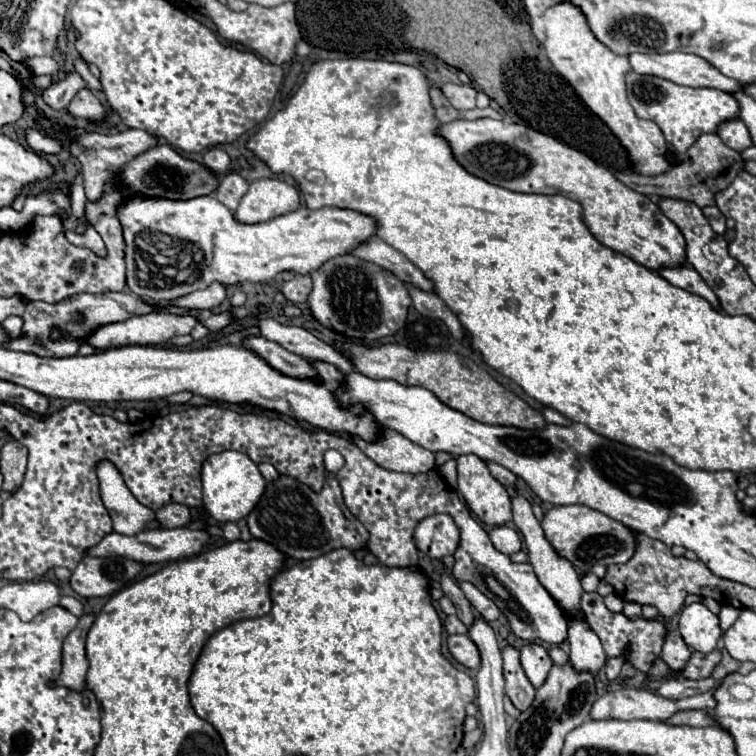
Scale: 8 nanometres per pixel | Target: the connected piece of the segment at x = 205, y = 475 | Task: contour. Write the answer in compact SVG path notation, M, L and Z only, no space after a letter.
M235 450L211 454L203 462L201 482L203 482L203 506L219 522L237 522L245 518L251 512L251 508L257 504L259 496L267 486L265 478L257 470L257 464L251 462L243 452L235 452Z

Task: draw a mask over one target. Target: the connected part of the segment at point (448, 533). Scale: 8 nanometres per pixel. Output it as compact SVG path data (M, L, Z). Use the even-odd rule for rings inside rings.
M449 514L423 518L415 528L415 544L429 558L443 558L459 548L459 528Z

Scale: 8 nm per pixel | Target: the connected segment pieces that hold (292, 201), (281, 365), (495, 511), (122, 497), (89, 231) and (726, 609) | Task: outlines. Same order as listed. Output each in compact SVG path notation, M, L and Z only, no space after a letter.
M277 178L255 180L243 196L235 218L243 224L267 222L275 216L297 210L301 204L299 190Z
M251 336L245 340L247 346L257 352L261 358L265 358L275 370L293 376L293 378L311 378L315 376L315 370L309 366L309 362L301 356L295 356L287 352L285 348L279 348L279 344L263 340L261 336Z
M457 456L457 474L457 493L483 524L499 526L511 520L511 498L479 456Z
M109 460L97 462L97 478L101 488L101 498L105 508L111 514L113 530L117 534L133 536L145 528L149 520L155 518L155 512L143 506L125 486L123 476L117 466Z
M87 226L85 228L85 232L75 232L75 230L67 230L65 232L65 236L67 236L67 240L71 242L71 244L75 244L75 246L85 246L85 248L91 248L95 254L99 254L99 256L103 256L103 252L105 252L105 246L103 246L103 240L101 240L101 236L93 230L93 226Z
M729 605L722 606L718 615L720 620L720 627L725 632L730 626L733 625L735 620L739 617L740 610Z

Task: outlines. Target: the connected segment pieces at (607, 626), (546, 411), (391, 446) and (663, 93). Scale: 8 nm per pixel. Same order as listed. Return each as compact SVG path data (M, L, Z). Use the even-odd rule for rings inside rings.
M583 592L581 612L583 612L589 628L599 636L607 658L623 656L635 670L645 672L645 674L653 668L657 658L661 658L661 646L667 636L667 626L663 620L645 620L645 618L631 620L623 612L615 614L615 612L607 610L607 606L603 604L603 598L597 592Z
M545 406L545 408L541 410L541 414L543 414L543 418L545 418L549 424L559 424L559 426L569 426L569 424L571 424L563 414L559 414L559 412L553 410L553 408L547 408L547 406Z
M383 430L383 436L377 442L365 442L361 438L353 438L355 444L369 456L375 464L393 472L429 472L435 466L435 454L427 448L407 440L399 432Z
M627 72L625 82L627 82L627 98L635 114L645 120L655 120L655 124L663 130L665 140L677 152L685 152L701 134L715 132L719 122L731 120L739 112L737 100L723 90L679 86L669 80L657 76L645 76L637 72Z

